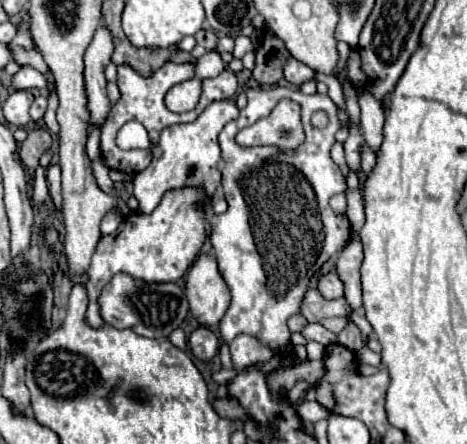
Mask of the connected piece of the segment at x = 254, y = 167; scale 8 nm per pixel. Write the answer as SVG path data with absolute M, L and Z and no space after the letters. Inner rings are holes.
M260 86L260 88L248 88L246 90L248 98L292 98L300 102L302 106L302 120L304 120L304 130L306 130L306 142L298 146L296 150L282 152L274 146L256 146L252 150L242 148L234 142L234 134L220 134L218 146L222 148L222 158L224 158L224 170L222 170L222 190L228 200L228 212L220 216L210 216L210 240L212 248L218 258L218 268L220 274L230 288L232 294L232 304L226 312L226 316L220 322L220 336L230 342L240 334L248 334L256 338L258 342L264 342L276 356L280 356L282 364L288 366L290 354L286 350L290 348L290 330L286 326L286 320L292 314L300 312L302 296L306 292L306 286L310 278L320 270L320 266L340 252L346 244L346 238L350 238L350 224L346 218L336 216L328 204L328 200L346 190L346 182L342 178L340 168L334 164L330 158L330 148L334 144L334 134L340 128L340 120L336 116L336 104L328 98L328 94L302 94L298 88L292 86ZM314 112L326 112L328 116L328 126L326 128L314 128L310 118Z

